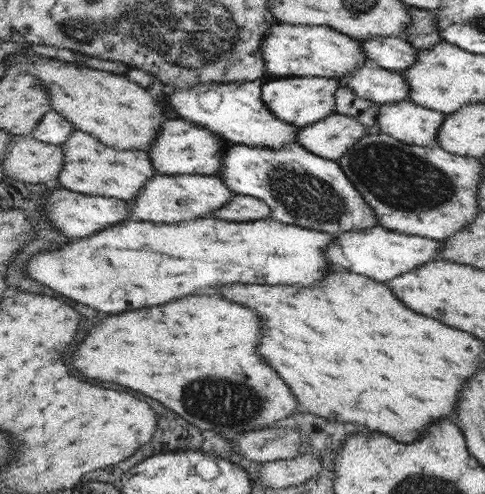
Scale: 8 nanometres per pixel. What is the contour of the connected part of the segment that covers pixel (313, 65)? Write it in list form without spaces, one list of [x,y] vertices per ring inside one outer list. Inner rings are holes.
[[[277,23],[267,31],[263,39],[263,61],[267,62],[267,72],[271,77],[323,77],[334,78],[351,75],[351,71],[359,70],[359,67],[366,66],[367,52],[361,41],[354,37],[337,32],[328,26],[315,26],[308,24]]]

